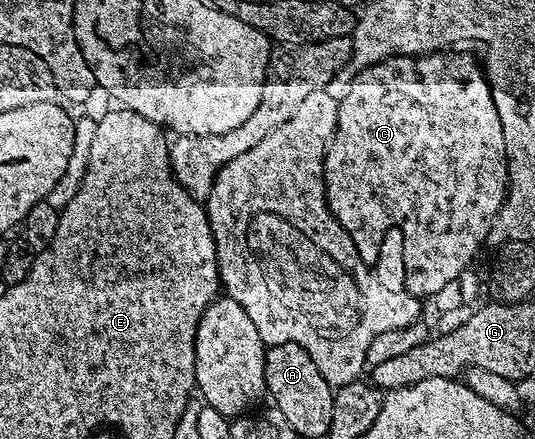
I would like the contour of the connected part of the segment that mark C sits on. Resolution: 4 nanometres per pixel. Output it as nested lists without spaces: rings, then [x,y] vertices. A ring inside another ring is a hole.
[[[428,52],[426,56],[390,56],[373,66],[360,67],[360,72],[351,80],[351,85],[338,97],[337,124],[335,136],[327,147],[327,157],[323,160],[323,185],[327,195],[327,205],[341,222],[341,226],[353,238],[353,246],[361,258],[374,262],[379,256],[379,247],[383,244],[387,232],[399,228],[403,239],[403,281],[402,287],[411,296],[426,298],[443,292],[451,283],[458,281],[468,271],[471,259],[479,252],[479,247],[491,235],[491,224],[495,216],[503,209],[503,199],[509,186],[509,174],[505,170],[505,138],[501,130],[501,118],[497,118],[497,106],[493,106],[493,94],[484,69],[469,52]]]

